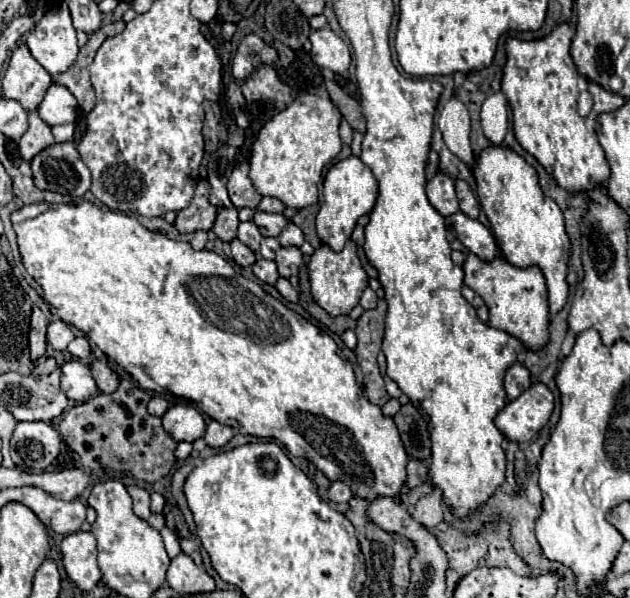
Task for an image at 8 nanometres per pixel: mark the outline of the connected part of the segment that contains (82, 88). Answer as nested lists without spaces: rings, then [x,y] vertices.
[[[119,19],[119,21],[109,23],[109,25],[103,25],[95,33],[91,33],[85,47],[81,47],[75,65],[67,73],[61,73],[55,77],[57,85],[65,85],[75,95],[79,107],[85,113],[89,113],[95,105],[95,91],[93,91],[93,85],[89,81],[89,65],[91,65],[97,49],[101,47],[101,43],[111,35],[119,35],[123,29],[125,29],[125,23]]]

